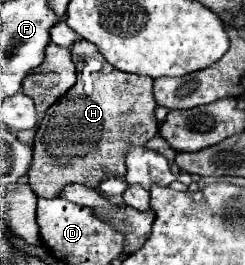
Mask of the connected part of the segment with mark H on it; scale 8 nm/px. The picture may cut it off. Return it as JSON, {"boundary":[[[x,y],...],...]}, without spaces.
{"boundary":[[[84,39],[74,43],[70,51],[78,81],[40,121],[34,137],[34,157],[28,169],[28,183],[34,193],[44,199],[58,197],[62,189],[72,183],[98,187],[110,177],[124,179],[124,149],[128,149],[130,143],[144,145],[158,133],[152,77],[114,69],[96,45]]]}

